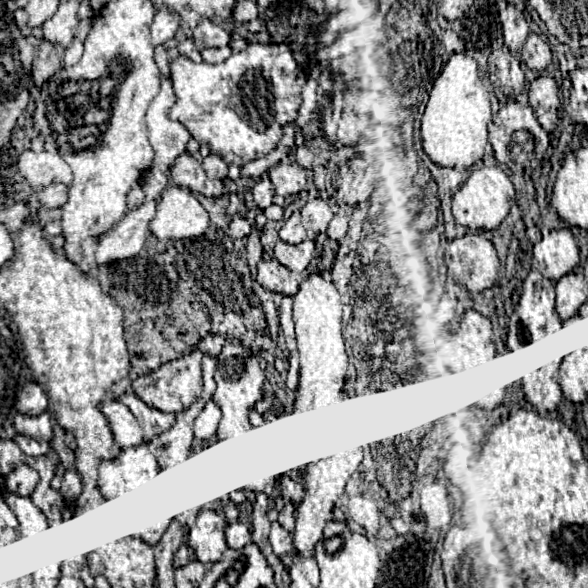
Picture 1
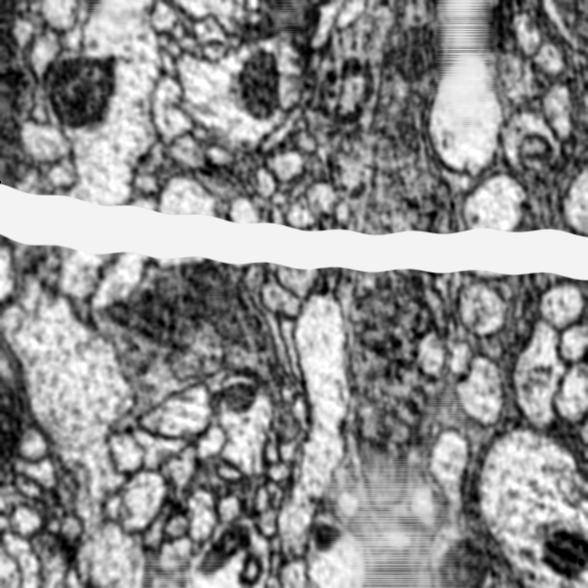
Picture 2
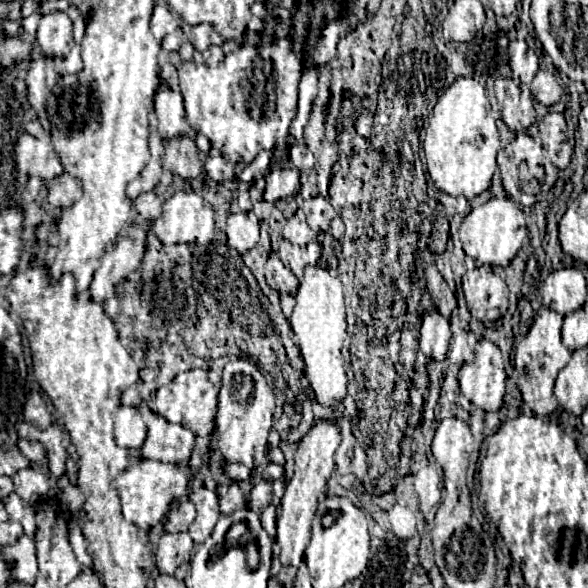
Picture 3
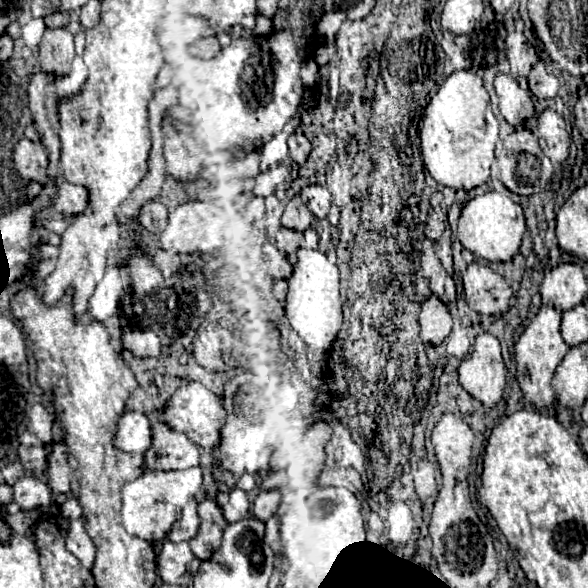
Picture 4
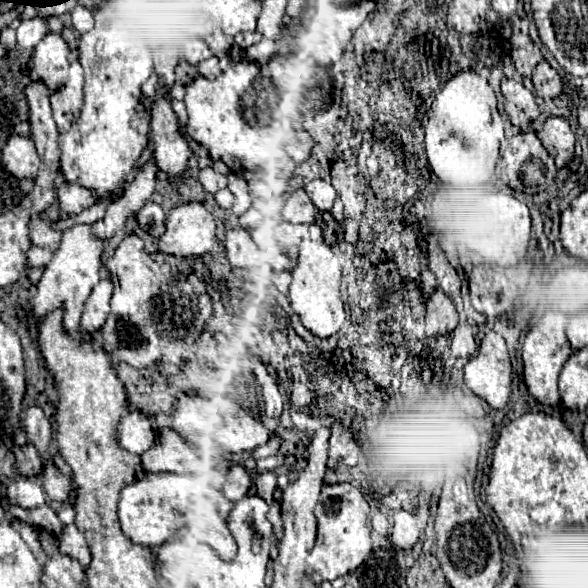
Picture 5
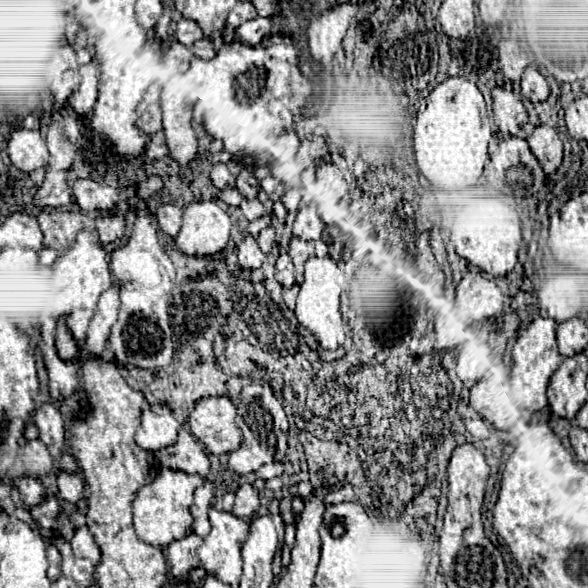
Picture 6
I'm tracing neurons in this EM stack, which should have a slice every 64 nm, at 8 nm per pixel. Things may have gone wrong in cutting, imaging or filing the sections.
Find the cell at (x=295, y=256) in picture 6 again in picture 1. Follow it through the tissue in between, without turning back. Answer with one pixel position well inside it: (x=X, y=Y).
(x=296, y=258)

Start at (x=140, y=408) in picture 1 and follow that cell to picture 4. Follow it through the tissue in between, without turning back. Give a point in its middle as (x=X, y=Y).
(x=170, y=450)

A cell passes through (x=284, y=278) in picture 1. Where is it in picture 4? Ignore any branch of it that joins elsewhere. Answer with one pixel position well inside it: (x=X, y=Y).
(x=276, y=266)

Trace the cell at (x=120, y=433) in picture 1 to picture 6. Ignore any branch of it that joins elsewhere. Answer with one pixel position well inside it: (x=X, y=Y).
(x=159, y=428)

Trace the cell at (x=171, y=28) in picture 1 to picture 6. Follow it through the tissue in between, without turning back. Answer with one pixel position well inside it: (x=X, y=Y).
(x=148, y=7)

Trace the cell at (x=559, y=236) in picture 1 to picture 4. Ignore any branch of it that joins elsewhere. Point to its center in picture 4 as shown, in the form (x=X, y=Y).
(x=565, y=286)

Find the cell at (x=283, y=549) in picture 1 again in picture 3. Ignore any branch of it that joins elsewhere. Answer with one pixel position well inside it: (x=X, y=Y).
(x=268, y=516)

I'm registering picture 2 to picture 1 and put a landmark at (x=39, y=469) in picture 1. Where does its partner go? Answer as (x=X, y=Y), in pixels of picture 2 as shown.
(x=38, y=511)

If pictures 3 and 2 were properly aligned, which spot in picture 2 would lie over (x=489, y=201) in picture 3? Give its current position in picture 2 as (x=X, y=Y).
(x=492, y=179)

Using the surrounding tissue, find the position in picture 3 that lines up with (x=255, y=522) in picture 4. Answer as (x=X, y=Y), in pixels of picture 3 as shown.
(x=252, y=513)

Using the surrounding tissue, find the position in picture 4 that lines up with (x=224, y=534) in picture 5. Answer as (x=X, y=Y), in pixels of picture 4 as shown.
(x=225, y=555)

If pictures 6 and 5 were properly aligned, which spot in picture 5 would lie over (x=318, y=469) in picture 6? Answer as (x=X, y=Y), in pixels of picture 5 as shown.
(x=313, y=449)

